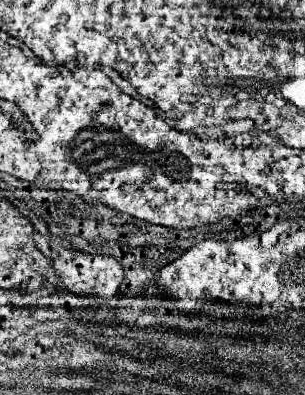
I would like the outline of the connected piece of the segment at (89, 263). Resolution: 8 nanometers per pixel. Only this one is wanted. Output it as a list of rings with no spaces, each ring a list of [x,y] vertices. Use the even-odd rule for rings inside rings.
[[[33,216],[33,238],[35,244],[41,248],[41,252],[53,262],[53,268],[57,272],[57,276],[63,282],[63,288],[75,294],[97,294],[97,296],[113,296],[117,294],[117,288],[123,280],[123,266],[119,264],[119,260],[115,256],[107,256],[107,254],[87,254],[81,250],[75,250],[71,246],[61,248],[61,238],[53,236],[47,228],[47,222]]]

